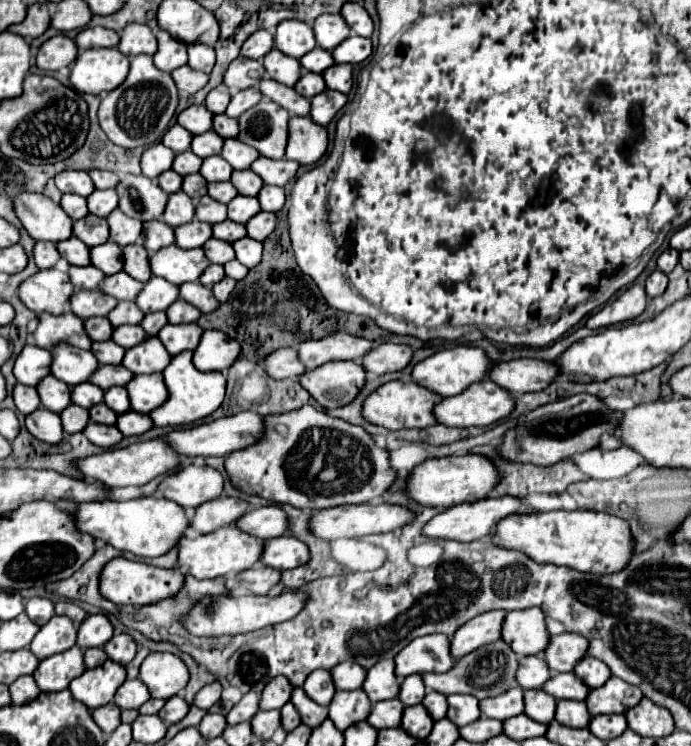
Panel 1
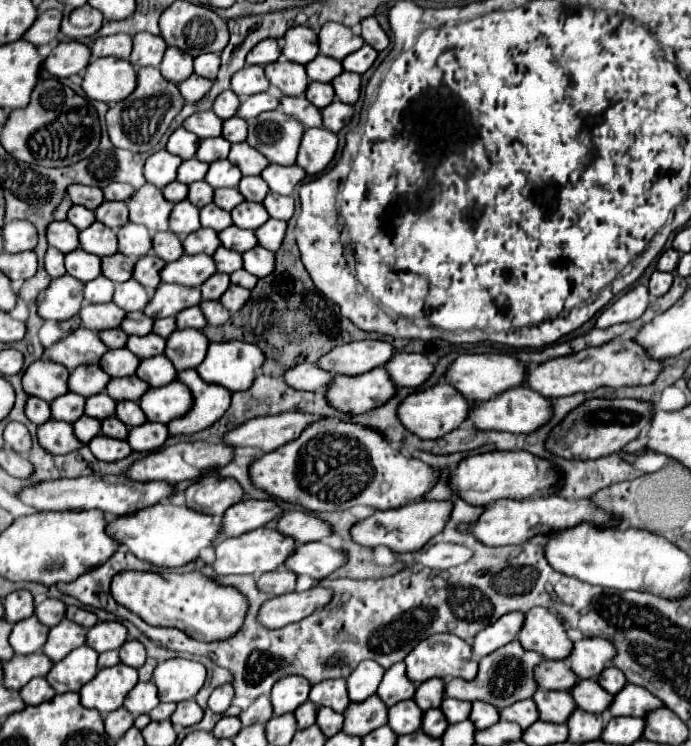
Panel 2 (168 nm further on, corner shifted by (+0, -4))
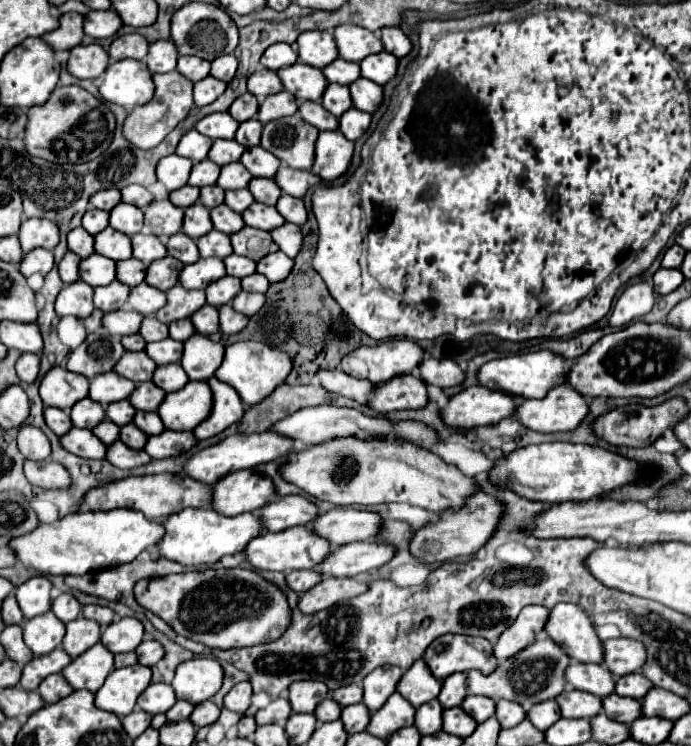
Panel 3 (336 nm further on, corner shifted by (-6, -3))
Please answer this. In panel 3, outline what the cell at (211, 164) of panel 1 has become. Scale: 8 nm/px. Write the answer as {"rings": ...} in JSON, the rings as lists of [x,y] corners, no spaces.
{"rings":[[[230,163],[222,167],[222,173],[218,177],[218,185],[228,191],[228,189],[242,189],[248,187],[252,175],[244,169],[242,163]]]}

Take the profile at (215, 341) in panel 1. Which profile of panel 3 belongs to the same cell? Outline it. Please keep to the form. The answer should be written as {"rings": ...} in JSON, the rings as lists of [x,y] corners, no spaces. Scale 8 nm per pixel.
{"rings":[[[242,341],[242,343],[234,343],[226,347],[224,353],[224,361],[220,365],[220,369],[216,371],[216,377],[228,385],[232,385],[240,399],[252,407],[260,401],[264,401],[264,397],[272,395],[272,391],[286,381],[286,377],[292,371],[292,359],[288,359],[288,355],[284,355],[284,351],[276,351],[264,343],[256,343],[256,341]]]}

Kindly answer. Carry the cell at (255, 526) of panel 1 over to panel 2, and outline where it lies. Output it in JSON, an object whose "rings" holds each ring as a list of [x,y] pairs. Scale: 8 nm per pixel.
{"rings":[[[284,512],[276,522],[276,530],[290,536],[298,544],[322,540],[330,536],[330,526],[310,512]]]}

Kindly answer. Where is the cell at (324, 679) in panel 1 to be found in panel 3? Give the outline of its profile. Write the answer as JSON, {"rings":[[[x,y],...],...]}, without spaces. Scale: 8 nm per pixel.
{"rings":[[[346,685],[346,687],[340,687],[336,689],[334,693],[334,699],[340,703],[340,705],[354,705],[354,703],[360,703],[362,701],[362,687],[360,685]]]}

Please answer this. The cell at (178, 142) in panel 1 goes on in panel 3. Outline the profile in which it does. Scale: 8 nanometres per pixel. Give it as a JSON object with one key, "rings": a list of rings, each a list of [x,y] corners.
{"rings":[[[192,129],[180,139],[176,153],[198,163],[198,161],[204,161],[208,157],[210,147],[212,147],[212,139],[206,135],[200,135],[196,129]]]}

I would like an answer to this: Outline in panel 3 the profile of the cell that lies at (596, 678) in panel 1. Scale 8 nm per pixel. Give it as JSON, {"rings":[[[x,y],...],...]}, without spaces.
{"rings":[[[632,673],[626,677],[620,677],[616,681],[616,693],[622,697],[632,697],[632,699],[644,699],[644,693],[654,689],[654,683],[650,683],[642,673]]]}

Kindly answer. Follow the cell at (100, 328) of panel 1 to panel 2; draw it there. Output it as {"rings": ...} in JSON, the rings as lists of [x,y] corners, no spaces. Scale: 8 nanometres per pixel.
{"rings":[[[120,328],[102,330],[102,332],[98,332],[98,336],[102,338],[102,342],[104,342],[108,348],[124,348],[124,344],[126,344],[126,340],[128,340],[128,334],[122,332]]]}

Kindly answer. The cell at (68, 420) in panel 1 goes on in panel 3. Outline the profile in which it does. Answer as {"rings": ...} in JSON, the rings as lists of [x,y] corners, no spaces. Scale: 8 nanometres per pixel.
{"rings":[[[106,419],[98,427],[94,427],[94,435],[98,435],[98,439],[102,439],[102,443],[112,445],[120,437],[120,427],[116,423],[112,423],[112,421]]]}

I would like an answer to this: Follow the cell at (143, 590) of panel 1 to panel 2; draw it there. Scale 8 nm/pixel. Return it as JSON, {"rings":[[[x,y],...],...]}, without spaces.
{"rings":[[[126,570],[114,576],[110,592],[120,606],[138,614],[150,626],[174,626],[202,642],[222,640],[238,632],[248,610],[248,602],[238,590],[218,586],[200,572],[162,576],[158,572]]]}

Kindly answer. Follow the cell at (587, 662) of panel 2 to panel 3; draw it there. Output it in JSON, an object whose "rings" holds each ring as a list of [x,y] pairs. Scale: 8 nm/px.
{"rings":[[[618,637],[604,641],[604,665],[616,673],[616,677],[624,677],[636,673],[646,663],[646,647],[642,641]]]}

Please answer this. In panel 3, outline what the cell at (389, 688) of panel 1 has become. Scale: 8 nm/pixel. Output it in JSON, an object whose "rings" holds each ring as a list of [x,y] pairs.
{"rings":[[[418,659],[400,679],[398,683],[398,693],[406,697],[414,707],[420,707],[422,703],[428,703],[438,697],[442,687],[442,681],[428,671],[428,665]]]}

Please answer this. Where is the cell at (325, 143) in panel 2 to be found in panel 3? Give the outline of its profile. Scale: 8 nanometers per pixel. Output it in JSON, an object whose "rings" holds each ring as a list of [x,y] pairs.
{"rings":[[[324,131],[316,141],[316,161],[312,173],[324,181],[334,181],[348,171],[352,155],[352,141],[348,141],[340,131]]]}

